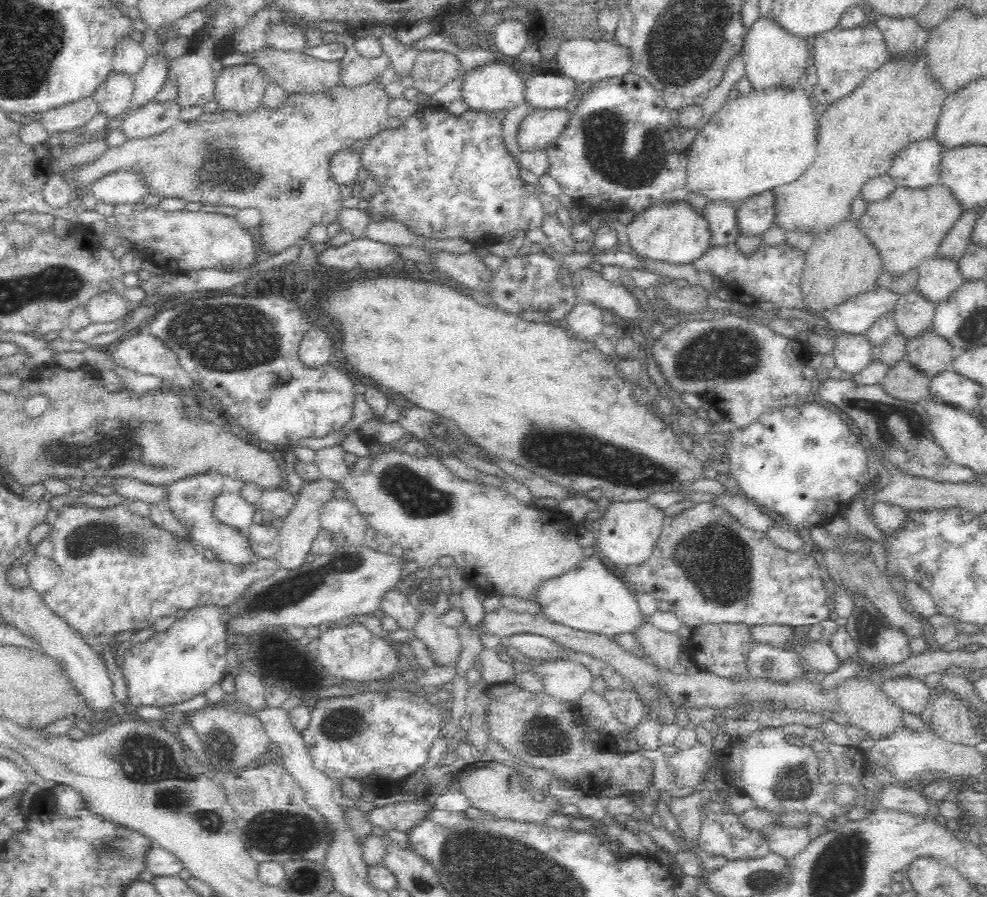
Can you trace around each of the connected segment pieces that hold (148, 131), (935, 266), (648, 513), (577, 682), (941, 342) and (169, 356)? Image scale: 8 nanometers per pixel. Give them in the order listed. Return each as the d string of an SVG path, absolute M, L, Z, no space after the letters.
M175 95L165 102L154 100L124 118L119 126L126 133L126 139L155 136L181 121L183 108Z
M936 255L918 264L917 289L932 302L947 299L965 281L955 256Z
M644 500L611 501L600 520L600 530L594 545L597 552L620 565L644 562L661 535L666 518L664 509L656 508Z
M567 658L549 660L534 667L548 694L578 703L578 698L592 689L595 677L586 665Z
M928 328L922 334L908 338L904 358L932 377L940 370L952 368L956 352L955 346L945 336Z
M144 328L131 338L115 343L110 351L118 364L130 370L156 376L170 388L193 391L190 388L193 384L179 363L178 355L164 341Z

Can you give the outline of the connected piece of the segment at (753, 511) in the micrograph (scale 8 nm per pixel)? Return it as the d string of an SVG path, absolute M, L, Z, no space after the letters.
M741 493L730 496L727 494L716 496L714 502L726 507L737 519L752 530L767 533L770 529L778 526L772 516L762 511L753 500L743 496Z

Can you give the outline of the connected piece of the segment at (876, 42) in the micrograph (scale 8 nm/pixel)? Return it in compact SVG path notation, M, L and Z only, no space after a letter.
M872 20L867 26L843 28L836 26L814 36L814 59L817 68L817 82L813 88L815 102L829 106L839 98L848 96L872 70L880 68L890 52L883 34Z

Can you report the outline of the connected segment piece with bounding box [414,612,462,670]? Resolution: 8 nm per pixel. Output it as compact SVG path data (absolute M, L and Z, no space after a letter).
M431 612L414 630L417 638L426 645L434 666L455 670L462 654L462 642L456 629L441 624L437 615Z

